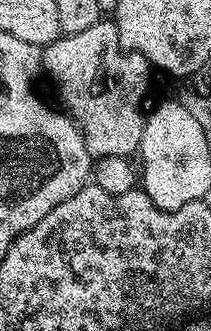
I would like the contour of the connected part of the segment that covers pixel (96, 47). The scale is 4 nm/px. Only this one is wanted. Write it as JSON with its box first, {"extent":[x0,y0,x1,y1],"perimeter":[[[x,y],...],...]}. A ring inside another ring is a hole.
{"extent":[43,18,151,157],"perimeter":[[[103,18],[95,22],[95,26],[82,30],[80,34],[62,34],[55,42],[46,44],[43,49],[43,68],[47,76],[49,72],[58,94],[61,95],[60,103],[64,111],[72,116],[84,134],[90,157],[132,157],[140,149],[146,117],[146,113],[141,112],[141,103],[149,92],[151,65],[147,58],[143,58],[143,54],[130,52],[121,45],[119,30],[112,19]]]}

